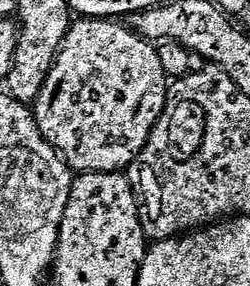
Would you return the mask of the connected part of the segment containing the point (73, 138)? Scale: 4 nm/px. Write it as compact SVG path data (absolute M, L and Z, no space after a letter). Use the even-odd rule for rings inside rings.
M96 17L78 19L71 24L62 48L58 51L58 57L54 60L52 71L48 75L48 79L38 96L36 102L38 126L44 135L44 139L48 139L50 144L62 154L62 158L65 159L66 164L70 166L71 170L77 171L79 174L117 173L125 170L127 168L125 165L133 166L137 162L138 156L142 154L142 149L148 143L151 131L154 130L154 125L162 118L162 112L166 106L167 92L168 78L164 67L160 67L160 55L157 48L151 42L145 41L133 29L114 19L99 19Z

